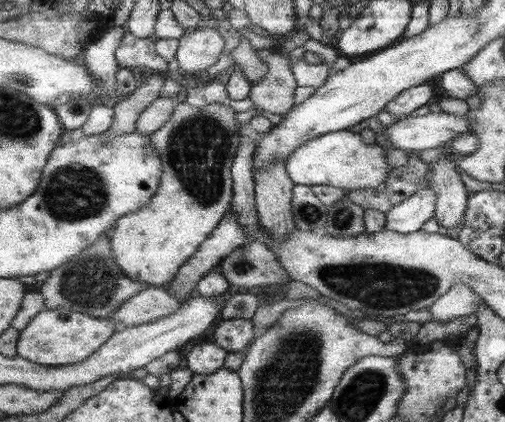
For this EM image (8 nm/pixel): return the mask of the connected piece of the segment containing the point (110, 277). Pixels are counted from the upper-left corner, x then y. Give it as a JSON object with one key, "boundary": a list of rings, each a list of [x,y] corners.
{"boundary":[[[104,233],[82,254],[51,272],[41,289],[47,299],[48,310],[67,307],[86,315],[110,319],[124,302],[152,286],[144,281],[134,281],[124,273],[116,261],[116,251],[112,249],[112,233]]]}

